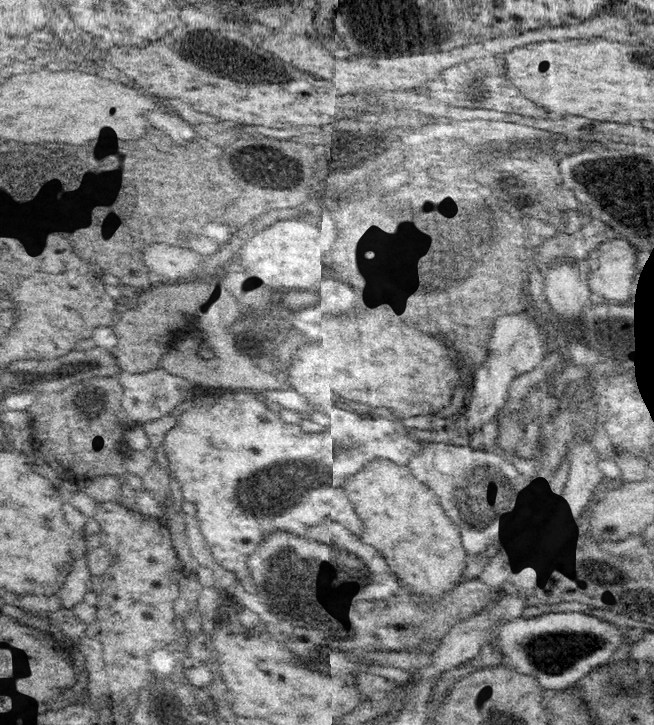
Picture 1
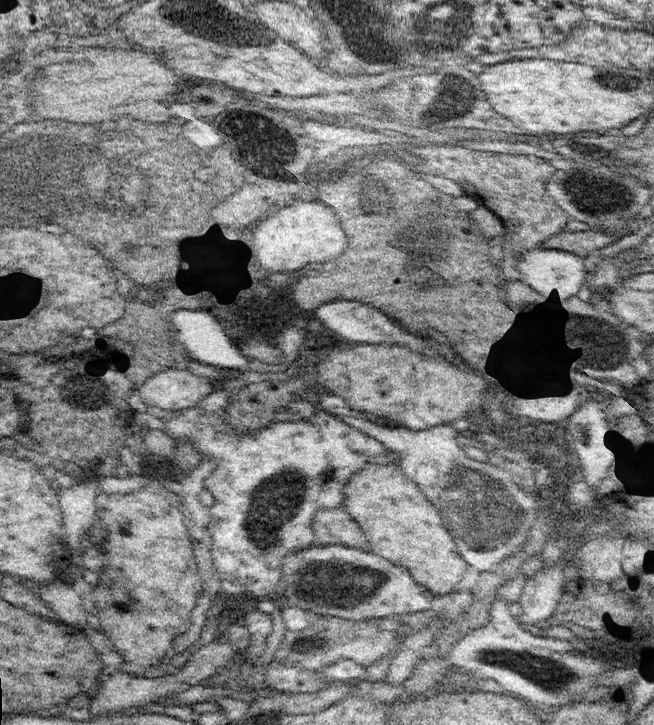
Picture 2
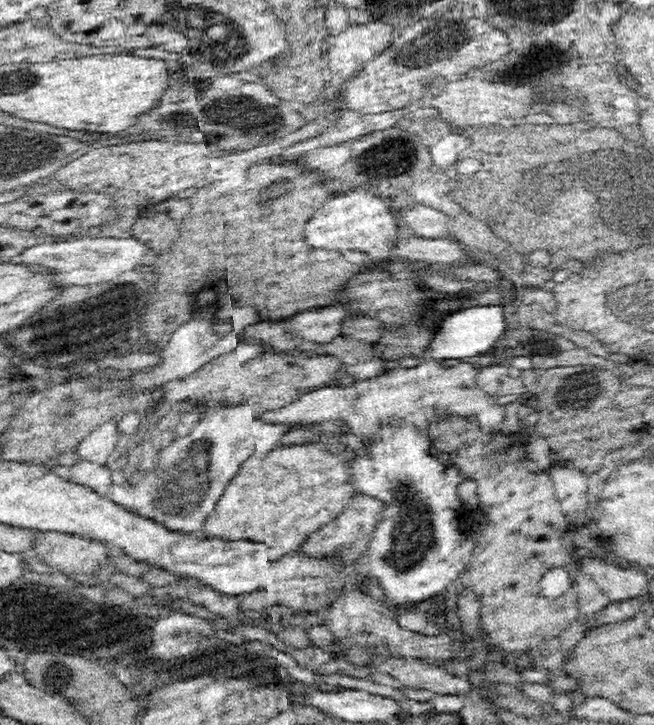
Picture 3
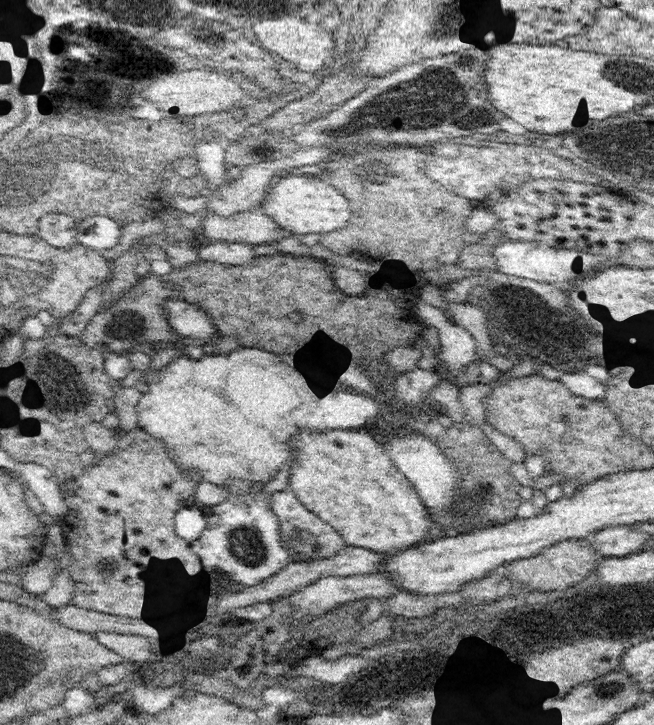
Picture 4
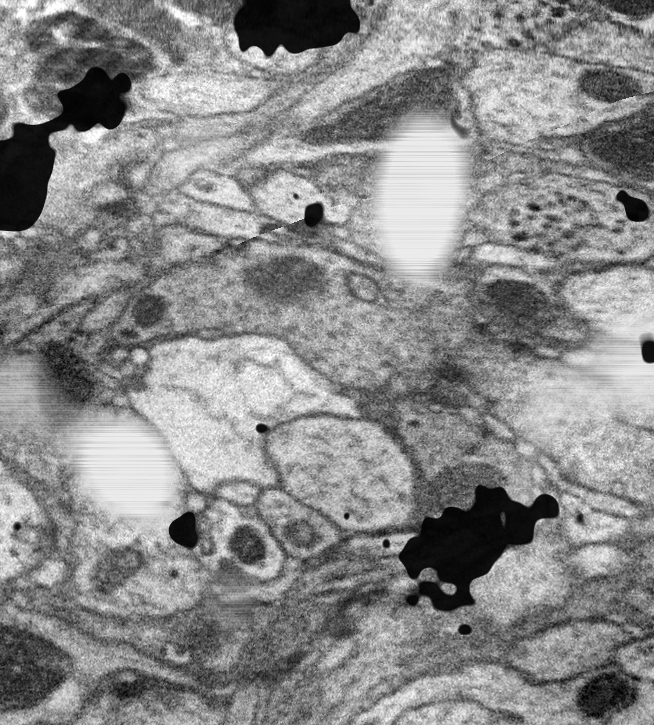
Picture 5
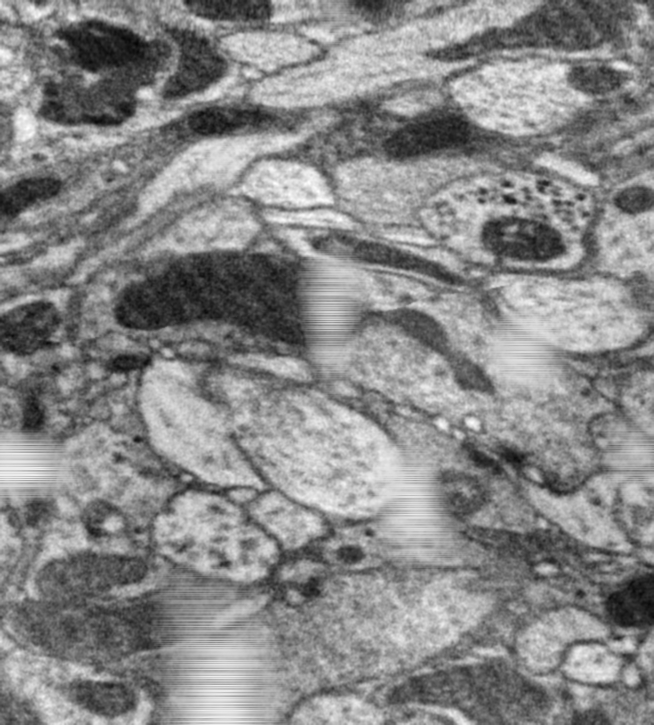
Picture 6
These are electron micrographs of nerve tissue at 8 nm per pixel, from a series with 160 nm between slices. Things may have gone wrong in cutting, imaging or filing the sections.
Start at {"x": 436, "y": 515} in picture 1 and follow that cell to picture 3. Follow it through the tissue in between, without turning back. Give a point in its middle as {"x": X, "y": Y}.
{"x": 299, "y": 487}

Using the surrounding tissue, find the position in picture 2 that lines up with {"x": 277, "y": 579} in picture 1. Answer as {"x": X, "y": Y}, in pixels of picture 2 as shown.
{"x": 293, "y": 574}

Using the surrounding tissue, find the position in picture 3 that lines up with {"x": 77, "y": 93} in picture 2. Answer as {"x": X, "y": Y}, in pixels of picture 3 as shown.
{"x": 579, "y": 105}

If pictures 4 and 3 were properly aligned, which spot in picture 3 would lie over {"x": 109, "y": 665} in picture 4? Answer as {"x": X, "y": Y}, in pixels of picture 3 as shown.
{"x": 558, "y": 671}

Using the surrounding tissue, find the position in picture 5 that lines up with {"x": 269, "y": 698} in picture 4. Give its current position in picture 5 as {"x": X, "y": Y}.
{"x": 279, "y": 694}

